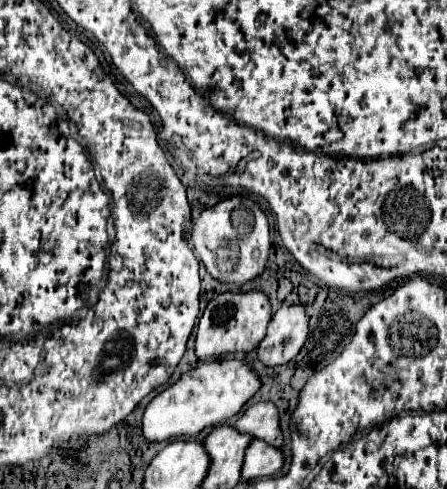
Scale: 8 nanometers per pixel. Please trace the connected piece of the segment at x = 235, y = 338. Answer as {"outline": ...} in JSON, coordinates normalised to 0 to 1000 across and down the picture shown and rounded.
{"outline":[[[582,593],[483,601],[465,618],[465,626],[447,650],[447,671],[443,671],[443,687],[438,687],[443,732],[461,736],[474,728],[568,716],[582,703],[582,695],[595,687],[595,667],[600,667],[604,650],[609,650],[604,613]]]}

